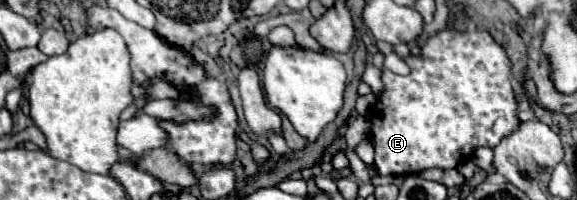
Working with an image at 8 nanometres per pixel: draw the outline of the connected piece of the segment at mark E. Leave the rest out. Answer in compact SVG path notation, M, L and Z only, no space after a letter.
M443 29L437 35L433 35L425 47L421 49L419 57L407 57L405 63L411 67L411 73L407 77L395 75L391 71L383 71L383 83L385 89L377 99L377 105L373 107L373 113L369 115L371 121L371 135L373 135L373 145L375 145L375 169L379 175L407 175L407 173L421 173L425 169L431 167L439 167L439 169L455 169L459 163L463 163L463 159L469 159L469 155L477 149L477 147L495 147L507 133L513 133L519 125L517 117L515 117L515 109L517 109L517 101L515 101L515 93L513 93L513 85L509 81L511 77L511 61L505 53L505 49L501 45L497 45L493 41L493 37L487 31L465 31L459 33L455 29Z

